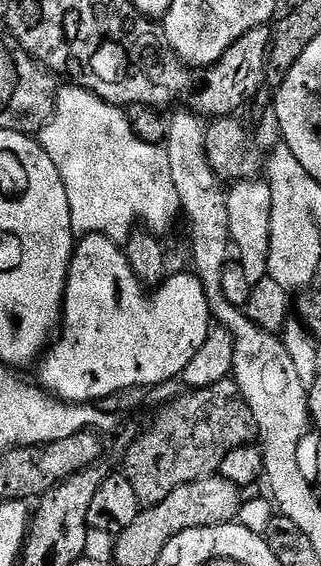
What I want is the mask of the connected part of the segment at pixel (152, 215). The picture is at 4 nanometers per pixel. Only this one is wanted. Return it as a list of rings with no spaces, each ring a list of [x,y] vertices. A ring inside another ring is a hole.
[[[66,84],[57,92],[57,106],[53,117],[41,129],[39,140],[47,155],[51,155],[51,163],[55,163],[63,179],[63,187],[67,187],[67,203],[71,203],[74,234],[94,233],[125,243],[138,228],[137,221],[142,221],[145,224],[142,226],[154,235],[165,235],[179,221],[179,191],[175,191],[175,182],[171,180],[171,163],[165,149],[139,137],[133,129],[130,114],[122,106],[108,105],[91,91]]]

